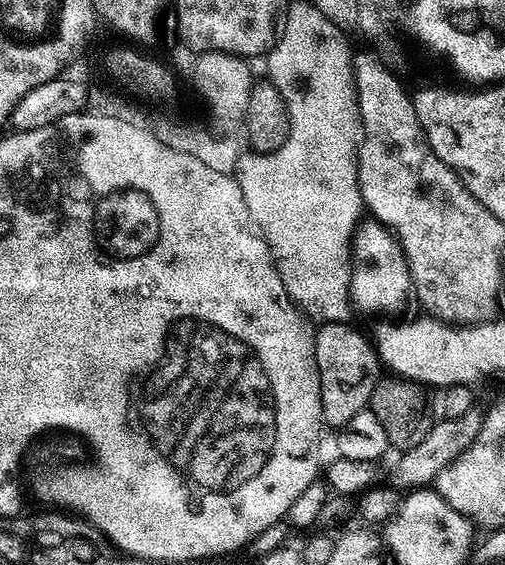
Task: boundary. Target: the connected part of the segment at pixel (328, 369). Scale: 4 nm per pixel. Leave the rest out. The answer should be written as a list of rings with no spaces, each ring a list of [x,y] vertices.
[[[337,322],[326,323],[316,327],[313,347],[315,348],[315,364],[319,372],[319,388],[321,389],[321,416],[326,427],[348,427],[349,421],[361,410],[369,405],[369,397],[379,381],[379,360],[374,349],[369,345],[368,339],[361,336],[357,330],[352,330],[352,325]]]

